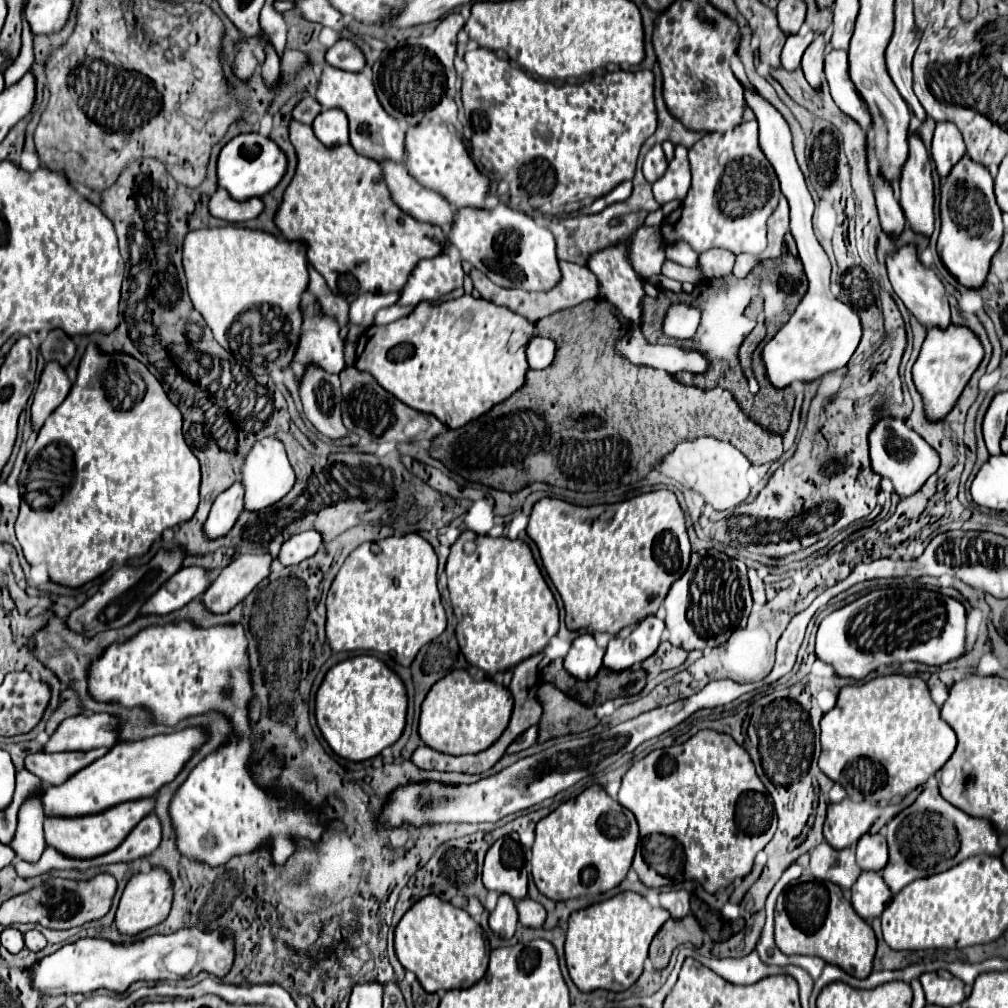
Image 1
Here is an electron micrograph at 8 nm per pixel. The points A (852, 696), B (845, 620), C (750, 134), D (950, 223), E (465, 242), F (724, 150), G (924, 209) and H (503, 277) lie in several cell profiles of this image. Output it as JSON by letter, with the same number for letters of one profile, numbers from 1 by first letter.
{"A":1,"B":2,"C":3,"D":4,"E":5,"F":3,"G":6,"H":5}

